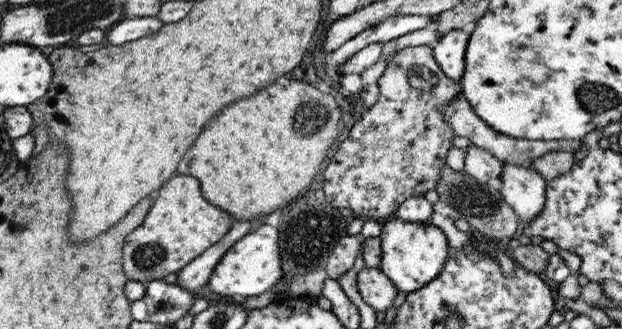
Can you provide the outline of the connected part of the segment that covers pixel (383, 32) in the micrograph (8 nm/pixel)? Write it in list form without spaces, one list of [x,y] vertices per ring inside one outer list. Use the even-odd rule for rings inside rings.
[[[394,16],[388,21],[379,23],[377,26],[363,30],[360,34],[356,34],[354,38],[342,44],[339,49],[336,49],[330,56],[330,64],[325,68],[327,74],[336,84],[340,85],[343,77],[342,71],[338,66],[342,66],[344,62],[348,62],[348,58],[356,52],[360,52],[366,45],[372,44],[376,41],[390,41],[394,38],[400,38],[408,32],[420,30],[420,28],[431,27],[437,22],[438,17],[428,16]],[[340,72],[340,73],[338,73]]]

